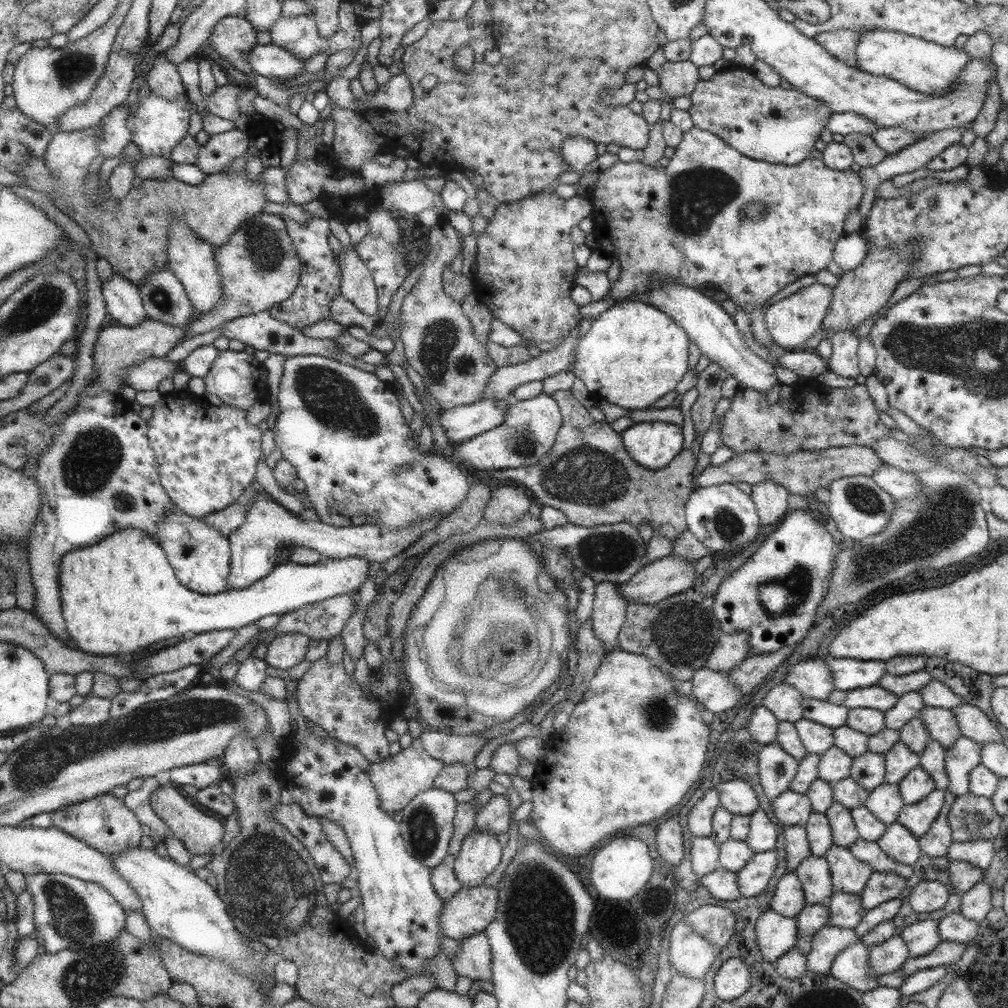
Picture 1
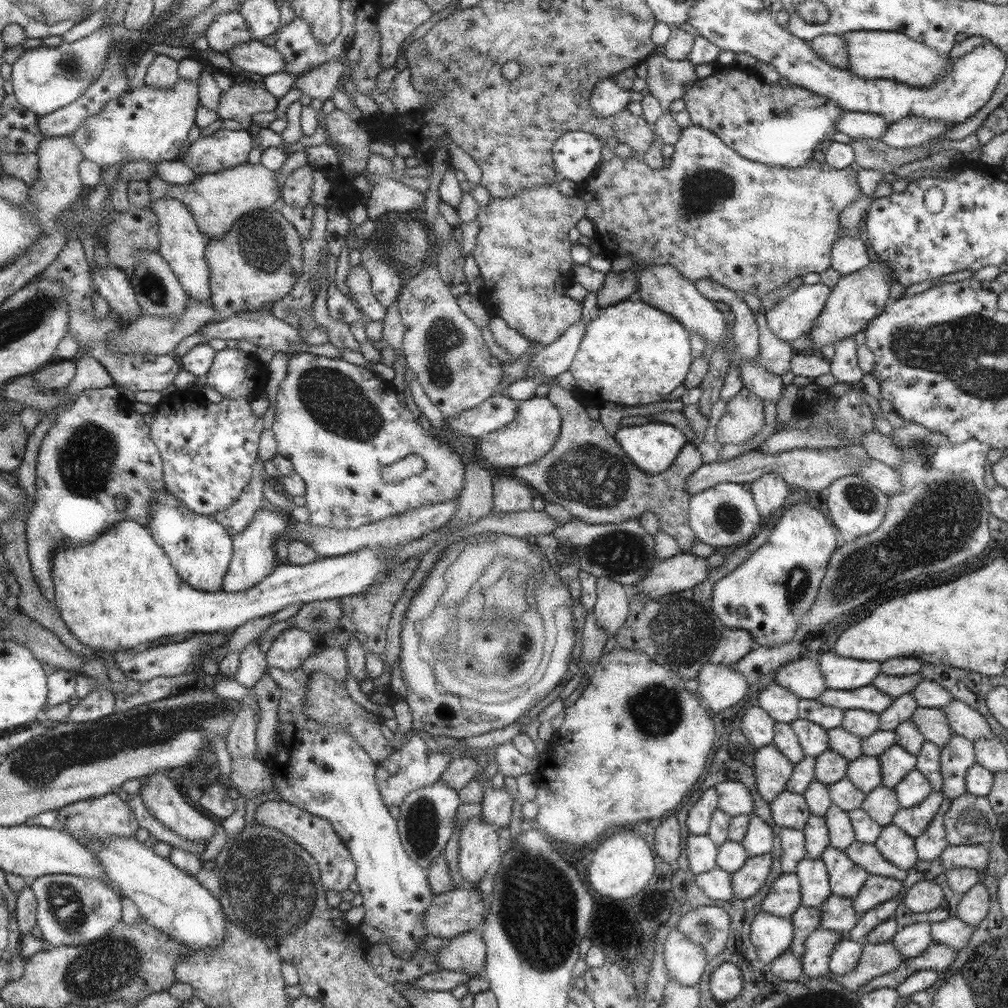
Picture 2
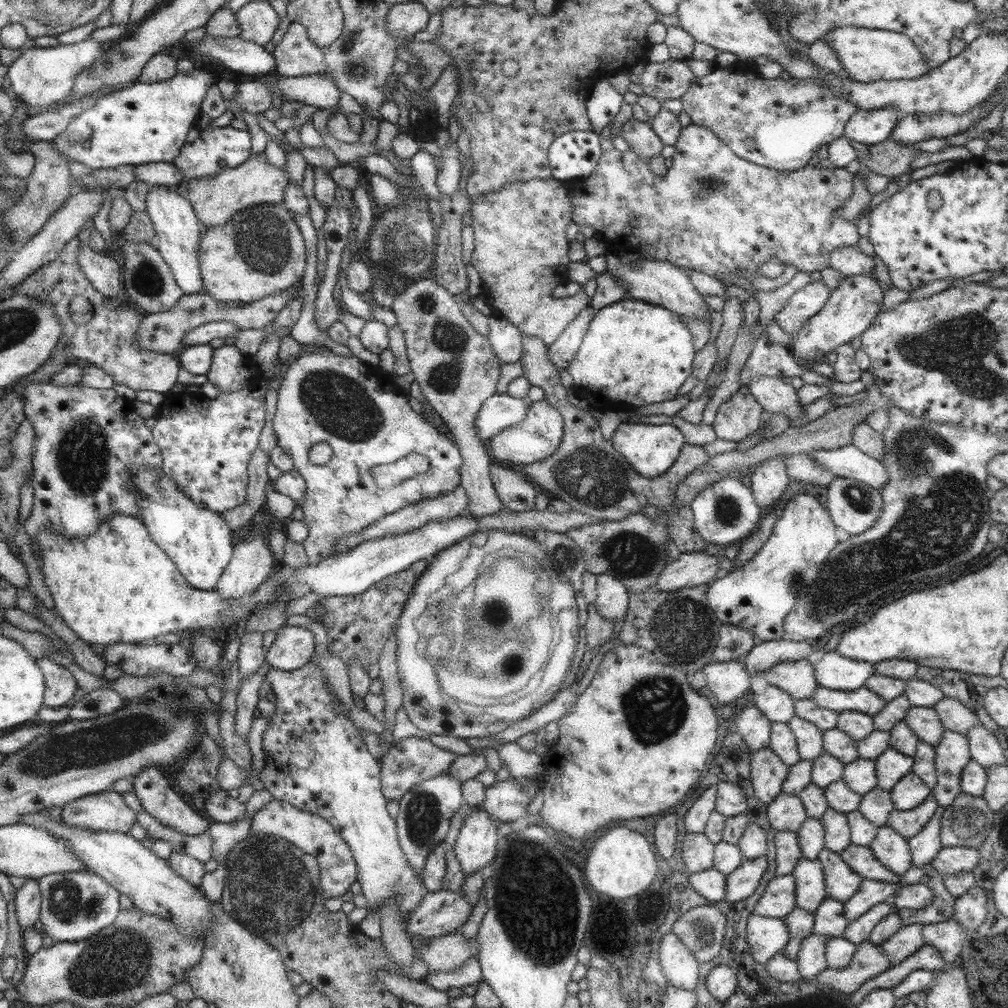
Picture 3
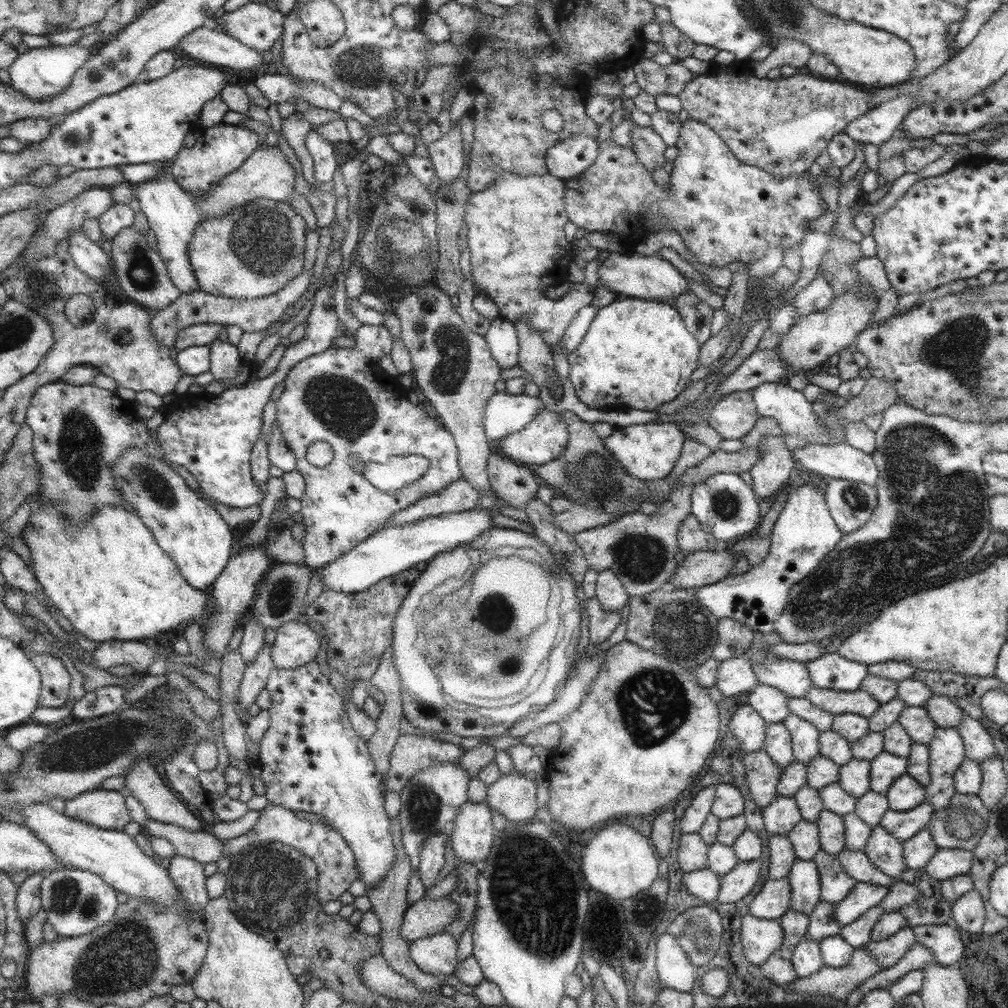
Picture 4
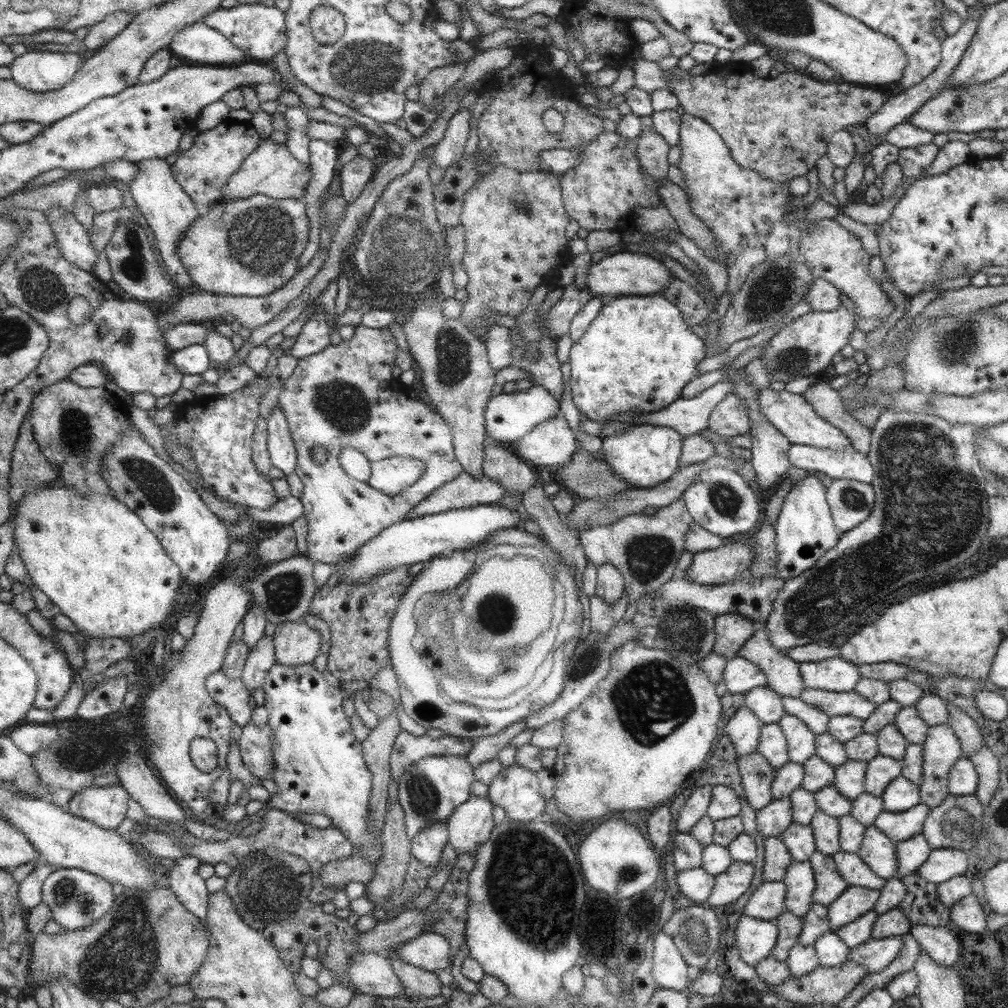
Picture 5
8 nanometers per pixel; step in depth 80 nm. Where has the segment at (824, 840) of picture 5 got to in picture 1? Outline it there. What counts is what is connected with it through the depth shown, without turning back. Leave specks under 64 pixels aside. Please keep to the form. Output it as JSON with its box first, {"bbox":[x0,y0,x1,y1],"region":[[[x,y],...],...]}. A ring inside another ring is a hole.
{"bbox":[824,802,860,848],"region":[[[833,802],[824,814],[831,830],[833,845],[848,848],[860,838],[852,822],[851,812],[839,803]]]}

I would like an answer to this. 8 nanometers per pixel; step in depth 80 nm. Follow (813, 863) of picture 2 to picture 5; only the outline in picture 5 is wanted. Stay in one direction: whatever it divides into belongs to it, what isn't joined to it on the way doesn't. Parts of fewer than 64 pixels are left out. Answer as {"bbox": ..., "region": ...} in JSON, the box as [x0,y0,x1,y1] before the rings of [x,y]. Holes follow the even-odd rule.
{"bbox":[781,861,816,918],"region":[[[793,861],[781,881],[785,885],[784,910],[802,918],[813,904],[812,894],[816,888],[811,863]]]}

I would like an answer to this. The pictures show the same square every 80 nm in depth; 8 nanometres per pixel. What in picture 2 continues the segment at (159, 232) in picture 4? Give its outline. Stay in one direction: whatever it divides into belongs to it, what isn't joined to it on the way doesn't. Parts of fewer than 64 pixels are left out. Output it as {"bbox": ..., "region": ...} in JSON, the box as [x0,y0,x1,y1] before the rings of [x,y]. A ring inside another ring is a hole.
{"bbox":[152,197,212,300],"region":[[[163,197],[152,206],[160,223],[160,247],[158,252],[167,259],[174,273],[180,278],[181,285],[190,298],[195,300],[212,300],[211,279],[206,257],[206,248],[211,241],[198,225],[192,210],[181,199]]]}

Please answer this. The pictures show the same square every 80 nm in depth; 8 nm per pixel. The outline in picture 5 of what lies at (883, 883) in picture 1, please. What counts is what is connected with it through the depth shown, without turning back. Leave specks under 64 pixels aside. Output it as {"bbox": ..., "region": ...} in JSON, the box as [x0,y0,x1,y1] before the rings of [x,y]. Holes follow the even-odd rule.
{"bbox":[826,886,879,932],"region":[[[848,886],[841,896],[826,906],[827,923],[831,932],[836,932],[841,926],[849,925],[858,917],[868,913],[875,906],[879,896],[879,890]]]}

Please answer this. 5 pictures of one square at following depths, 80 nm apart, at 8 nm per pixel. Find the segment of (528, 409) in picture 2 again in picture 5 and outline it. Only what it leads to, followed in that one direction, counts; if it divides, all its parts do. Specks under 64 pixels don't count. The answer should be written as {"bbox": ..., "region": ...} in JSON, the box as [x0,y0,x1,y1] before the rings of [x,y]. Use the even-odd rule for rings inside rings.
{"bbox":[506,412,577,468],"region":[[[559,412],[555,418],[533,427],[519,441],[506,446],[531,466],[557,468],[570,461],[576,453],[577,444],[573,432]]]}

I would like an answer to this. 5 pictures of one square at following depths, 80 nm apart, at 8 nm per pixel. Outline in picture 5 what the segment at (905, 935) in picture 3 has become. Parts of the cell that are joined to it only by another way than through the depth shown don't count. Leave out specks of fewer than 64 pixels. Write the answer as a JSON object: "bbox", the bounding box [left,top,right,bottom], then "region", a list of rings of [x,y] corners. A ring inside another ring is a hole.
{"bbox":[846,936,902,973],"region":[[[895,936],[882,939],[870,938],[868,941],[855,948],[850,948],[846,960],[856,962],[866,972],[878,973],[883,970],[895,957],[902,943],[902,937]]]}

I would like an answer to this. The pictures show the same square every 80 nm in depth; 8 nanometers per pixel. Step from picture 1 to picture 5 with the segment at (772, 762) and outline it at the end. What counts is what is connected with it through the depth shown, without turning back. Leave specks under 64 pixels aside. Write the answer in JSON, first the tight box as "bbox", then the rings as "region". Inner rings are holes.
{"bbox":[736,751,776,812],"region":[[[756,751],[737,758],[736,764],[747,805],[755,812],[769,805],[776,770]]]}

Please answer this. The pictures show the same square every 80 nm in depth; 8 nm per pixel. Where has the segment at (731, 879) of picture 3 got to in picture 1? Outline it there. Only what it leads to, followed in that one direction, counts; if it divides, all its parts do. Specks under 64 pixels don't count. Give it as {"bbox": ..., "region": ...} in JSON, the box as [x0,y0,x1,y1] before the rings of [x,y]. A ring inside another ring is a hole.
{"bbox":[735,850,776,897],"region":[[[775,850],[753,853],[745,866],[735,873],[737,888],[741,896],[754,897],[763,892],[776,864]]]}

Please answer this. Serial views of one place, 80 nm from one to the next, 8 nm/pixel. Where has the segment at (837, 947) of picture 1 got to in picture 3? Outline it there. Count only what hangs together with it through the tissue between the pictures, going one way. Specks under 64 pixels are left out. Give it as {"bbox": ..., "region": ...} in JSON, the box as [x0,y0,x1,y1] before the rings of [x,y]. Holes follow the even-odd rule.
{"bbox":[795,935,827,979],"region":[[[810,935],[800,942],[795,958],[800,978],[813,979],[816,974],[827,967],[824,957],[825,941],[827,937]]]}

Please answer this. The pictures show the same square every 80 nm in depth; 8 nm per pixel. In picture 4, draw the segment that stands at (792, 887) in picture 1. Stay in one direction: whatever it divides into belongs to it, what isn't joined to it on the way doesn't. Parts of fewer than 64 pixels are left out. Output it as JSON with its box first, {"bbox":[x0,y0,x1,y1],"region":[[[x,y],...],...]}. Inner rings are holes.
{"bbox":[748,878,789,919],"region":[[[786,878],[767,880],[748,904],[748,915],[759,919],[779,919],[789,906],[789,883]]]}

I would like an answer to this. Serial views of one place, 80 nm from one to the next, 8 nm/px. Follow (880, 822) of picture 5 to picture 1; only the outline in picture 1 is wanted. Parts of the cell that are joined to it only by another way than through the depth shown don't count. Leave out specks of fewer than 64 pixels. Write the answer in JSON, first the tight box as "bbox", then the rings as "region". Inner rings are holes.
{"bbox":[896,789,944,837],"region":[[[934,789],[920,802],[904,805],[897,816],[896,822],[904,826],[913,837],[921,837],[932,820],[937,818],[944,802],[944,791]]]}

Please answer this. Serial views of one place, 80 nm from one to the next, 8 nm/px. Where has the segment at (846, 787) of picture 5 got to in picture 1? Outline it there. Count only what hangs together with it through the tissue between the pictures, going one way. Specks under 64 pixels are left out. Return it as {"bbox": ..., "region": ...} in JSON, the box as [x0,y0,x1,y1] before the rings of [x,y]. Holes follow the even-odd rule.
{"bbox":[849,751,885,792],"region":[[[865,751],[852,760],[849,777],[871,792],[884,782],[885,764],[881,754]]]}

